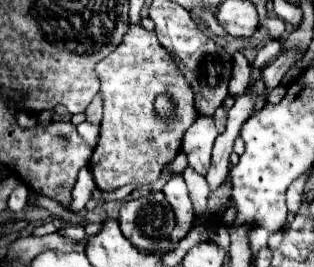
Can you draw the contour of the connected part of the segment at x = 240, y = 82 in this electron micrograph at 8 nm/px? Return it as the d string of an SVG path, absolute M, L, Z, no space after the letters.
M236 51L228 91L230 91L230 95L242 95L242 91L248 85L250 85L250 63L246 63L246 57L242 51Z

